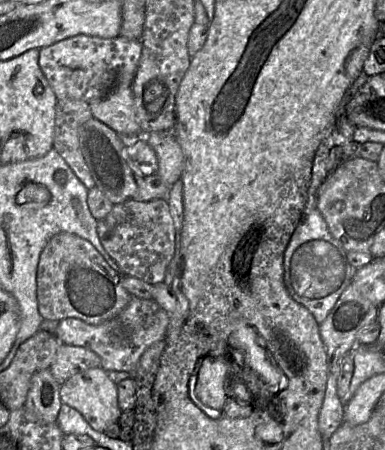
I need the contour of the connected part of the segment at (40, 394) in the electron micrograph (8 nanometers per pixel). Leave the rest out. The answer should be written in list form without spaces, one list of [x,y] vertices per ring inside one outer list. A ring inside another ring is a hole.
[[[49,368],[36,372],[23,407],[44,422],[56,422],[62,405],[60,388],[61,383],[54,378]]]

